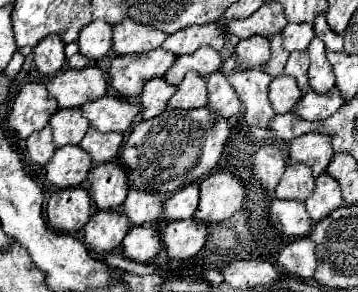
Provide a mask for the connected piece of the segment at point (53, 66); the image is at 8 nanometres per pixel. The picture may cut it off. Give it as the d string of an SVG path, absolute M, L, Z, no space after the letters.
M50 34L50 36L42 38L36 44L36 48L34 48L36 68L46 78L58 74L60 68L64 66L64 60L66 60L66 56L64 56L64 42L56 34Z

